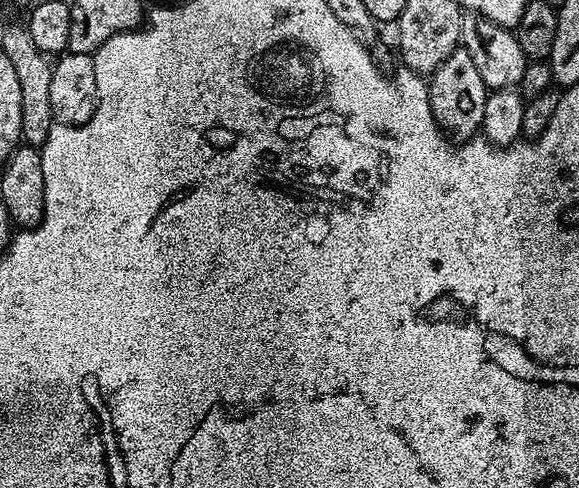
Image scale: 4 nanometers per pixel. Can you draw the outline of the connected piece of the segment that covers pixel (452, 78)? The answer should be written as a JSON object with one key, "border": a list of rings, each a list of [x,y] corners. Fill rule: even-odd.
{"border":[[[460,47],[453,50],[449,59],[445,59],[430,74],[427,90],[435,122],[448,138],[458,139],[460,142],[470,141],[482,130],[485,99],[489,90],[485,79],[481,79],[481,71],[477,71],[477,63],[473,63],[473,55],[469,55],[467,49]]]}

